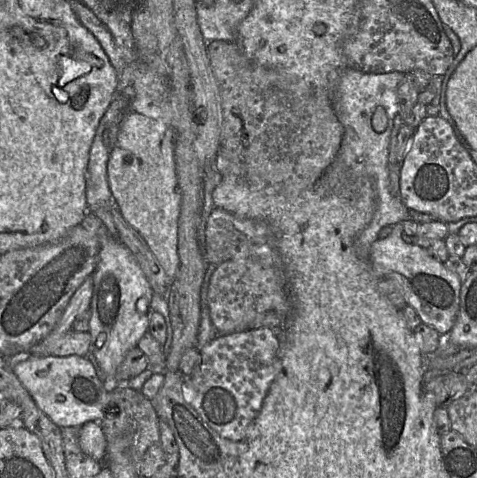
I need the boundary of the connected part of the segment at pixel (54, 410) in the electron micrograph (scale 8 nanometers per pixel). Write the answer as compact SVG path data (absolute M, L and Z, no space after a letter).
M30 355L13 366L12 370L37 407L58 427L81 427L86 422L102 420L107 390L87 357Z

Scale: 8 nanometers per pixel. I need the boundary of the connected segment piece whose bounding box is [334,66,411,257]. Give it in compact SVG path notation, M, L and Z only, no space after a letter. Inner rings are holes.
M345 66L339 74L335 91L335 111L344 127L344 135L340 149L334 159L343 161L347 168L353 171L365 171L374 181L376 190L376 209L372 220L358 235L356 252L358 256L370 257L370 242L385 226L394 225L411 219L409 209L403 204L400 196L395 196L389 188L389 144L394 118L399 114L397 96L398 85L405 73L392 71L387 73L364 73ZM377 107L384 107L388 122L382 132L377 132L372 126L372 116Z

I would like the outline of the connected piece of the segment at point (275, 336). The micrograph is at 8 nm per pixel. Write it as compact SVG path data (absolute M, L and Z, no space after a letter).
M268 327L234 334L219 334L200 350L201 363L195 372L184 379L185 401L220 436L231 441L244 441L250 424L259 414L263 401L279 372L280 336L277 329Z

